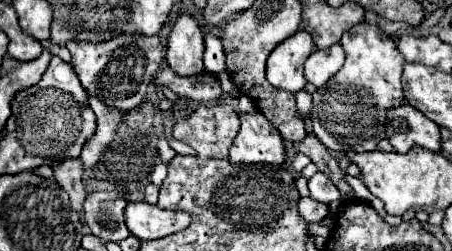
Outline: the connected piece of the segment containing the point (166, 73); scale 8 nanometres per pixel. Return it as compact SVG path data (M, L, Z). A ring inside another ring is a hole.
M165 67L163 71L157 73L155 79L157 87L167 85L169 89L173 89L181 99L191 99L191 101L215 101L223 95L219 79L211 73L199 73L193 77L181 77L177 73L173 73L169 67Z

